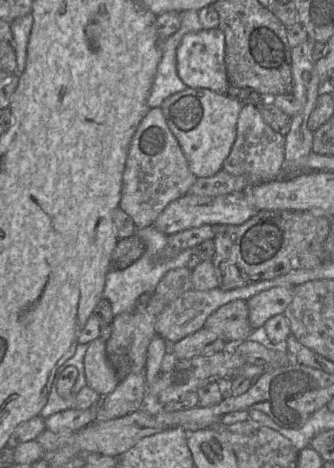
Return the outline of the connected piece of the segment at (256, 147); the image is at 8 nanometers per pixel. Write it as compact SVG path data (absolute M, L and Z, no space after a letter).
M245 104L238 116L235 141L222 169L232 175L245 176L252 183L264 183L280 178L284 147L285 136L275 132L264 121L257 106Z

